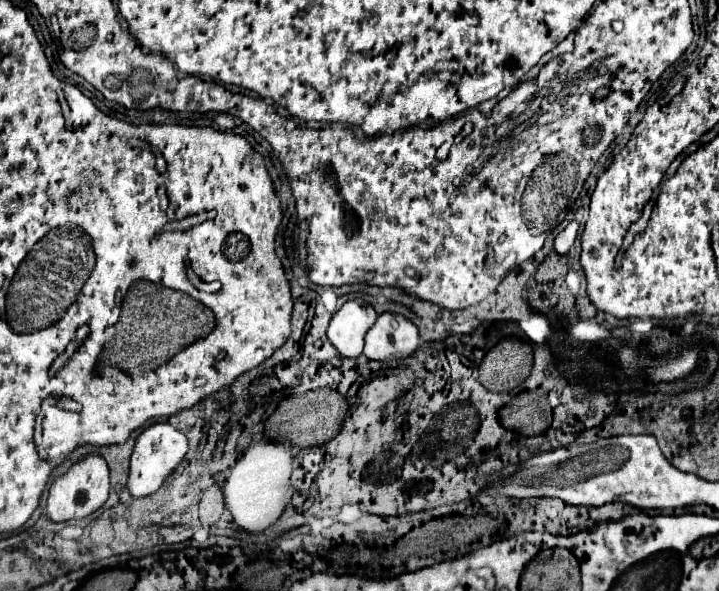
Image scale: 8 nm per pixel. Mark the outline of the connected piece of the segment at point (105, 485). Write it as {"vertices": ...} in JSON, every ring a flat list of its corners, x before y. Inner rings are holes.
{"vertices":[[88,455,50,487,46,511,48,511,48,517,56,523,64,523,70,519,84,519,86,515,92,515,94,511,98,511,106,503,108,495,110,495,110,479,108,479,106,461,100,455]]}

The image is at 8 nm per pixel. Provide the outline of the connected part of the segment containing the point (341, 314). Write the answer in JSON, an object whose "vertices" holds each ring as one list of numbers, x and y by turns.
{"vertices":[[354,299,342,305,332,317,328,327,328,339,342,357,360,357,364,349,364,335,374,325,378,313,362,299]]}

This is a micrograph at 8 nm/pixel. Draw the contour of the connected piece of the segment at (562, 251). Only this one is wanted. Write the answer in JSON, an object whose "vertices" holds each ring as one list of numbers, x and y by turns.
{"vertices":[[572,221,562,233,558,233,558,237,554,239,554,249,558,255,566,255,570,251,570,247,574,245,576,241,576,235,578,235,578,229,580,225,576,221]]}

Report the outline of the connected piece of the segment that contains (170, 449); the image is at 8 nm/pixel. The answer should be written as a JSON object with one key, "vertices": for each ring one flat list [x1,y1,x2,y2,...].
{"vertices":[[170,423,164,425,152,425,148,427,138,439,136,439,136,447,130,459,130,477,128,477,128,489,132,493,132,497,148,497,154,495,162,483,174,475,174,471,178,469,178,465,184,461,188,453,188,439,182,431,178,431,176,427,172,427]]}

